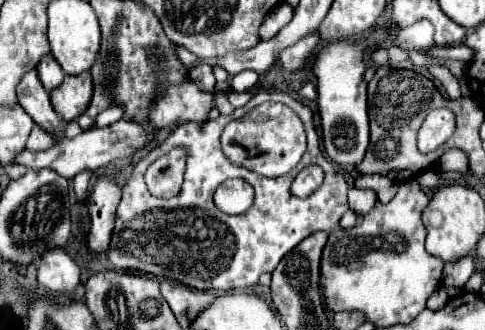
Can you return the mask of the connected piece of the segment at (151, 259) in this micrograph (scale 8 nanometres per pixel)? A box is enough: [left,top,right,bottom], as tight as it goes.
[105,91,349,291]

